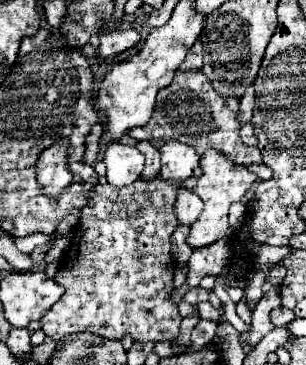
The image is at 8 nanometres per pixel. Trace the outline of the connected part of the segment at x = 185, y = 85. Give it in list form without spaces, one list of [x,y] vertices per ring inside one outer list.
[[[195,41],[191,47],[191,53],[185,61],[185,65],[179,69],[179,75],[175,75],[173,83],[159,91],[157,105],[153,111],[153,117],[147,125],[131,129],[131,137],[141,141],[149,141],[155,147],[161,147],[163,143],[175,139],[179,143],[191,145],[199,155],[203,155],[207,149],[219,149],[225,153],[233,163],[239,165],[261,165],[261,153],[259,149],[247,147],[239,139],[239,127],[237,111],[239,111],[239,99],[237,97],[219,97],[215,89],[211,89],[211,81],[203,75],[203,59],[201,59],[201,41]]]

